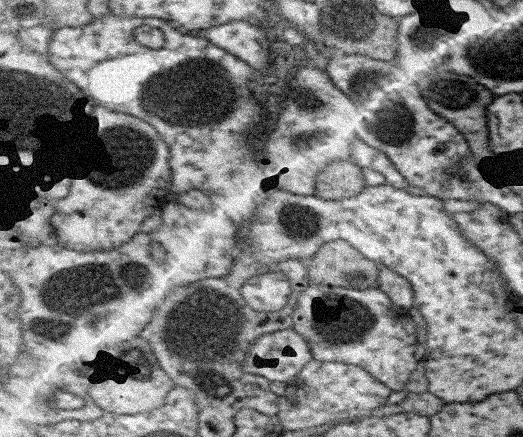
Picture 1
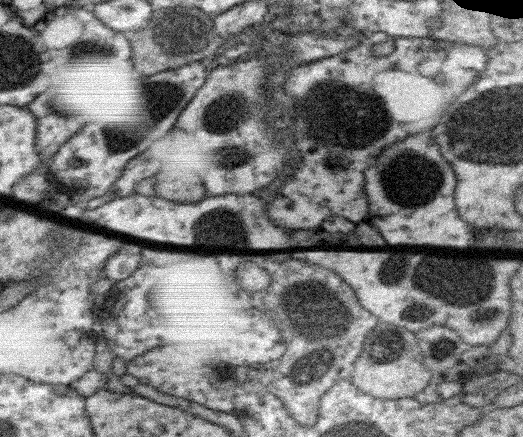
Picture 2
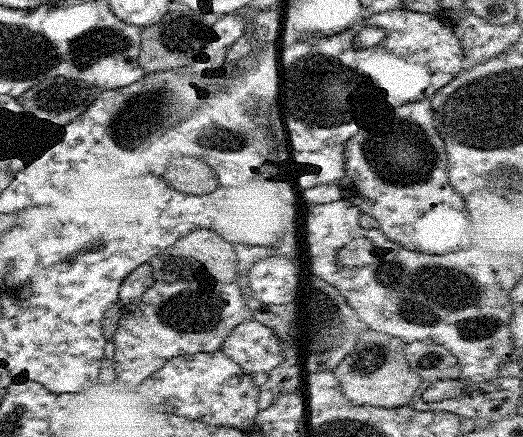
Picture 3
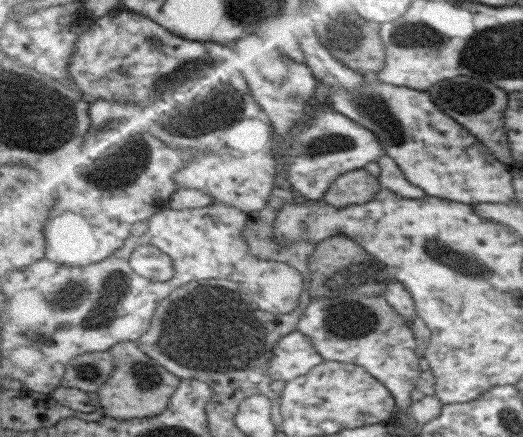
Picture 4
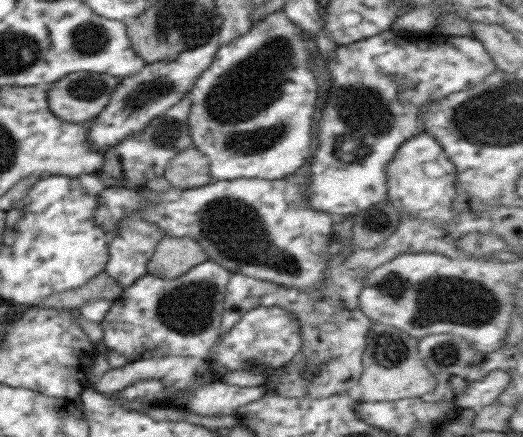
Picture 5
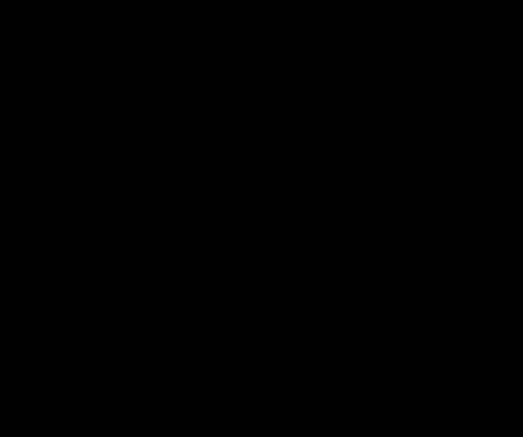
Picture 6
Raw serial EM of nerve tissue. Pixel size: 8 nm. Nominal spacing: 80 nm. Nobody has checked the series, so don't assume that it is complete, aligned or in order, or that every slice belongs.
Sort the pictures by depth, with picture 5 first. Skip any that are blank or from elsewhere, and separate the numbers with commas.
5, 2, 1, 3, 4

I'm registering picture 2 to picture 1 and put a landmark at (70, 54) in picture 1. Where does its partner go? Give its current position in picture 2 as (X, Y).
(457, 69)

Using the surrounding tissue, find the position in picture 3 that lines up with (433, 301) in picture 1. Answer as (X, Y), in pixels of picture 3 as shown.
(98, 291)

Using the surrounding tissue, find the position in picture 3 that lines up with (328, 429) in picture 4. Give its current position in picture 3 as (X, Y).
(205, 421)

